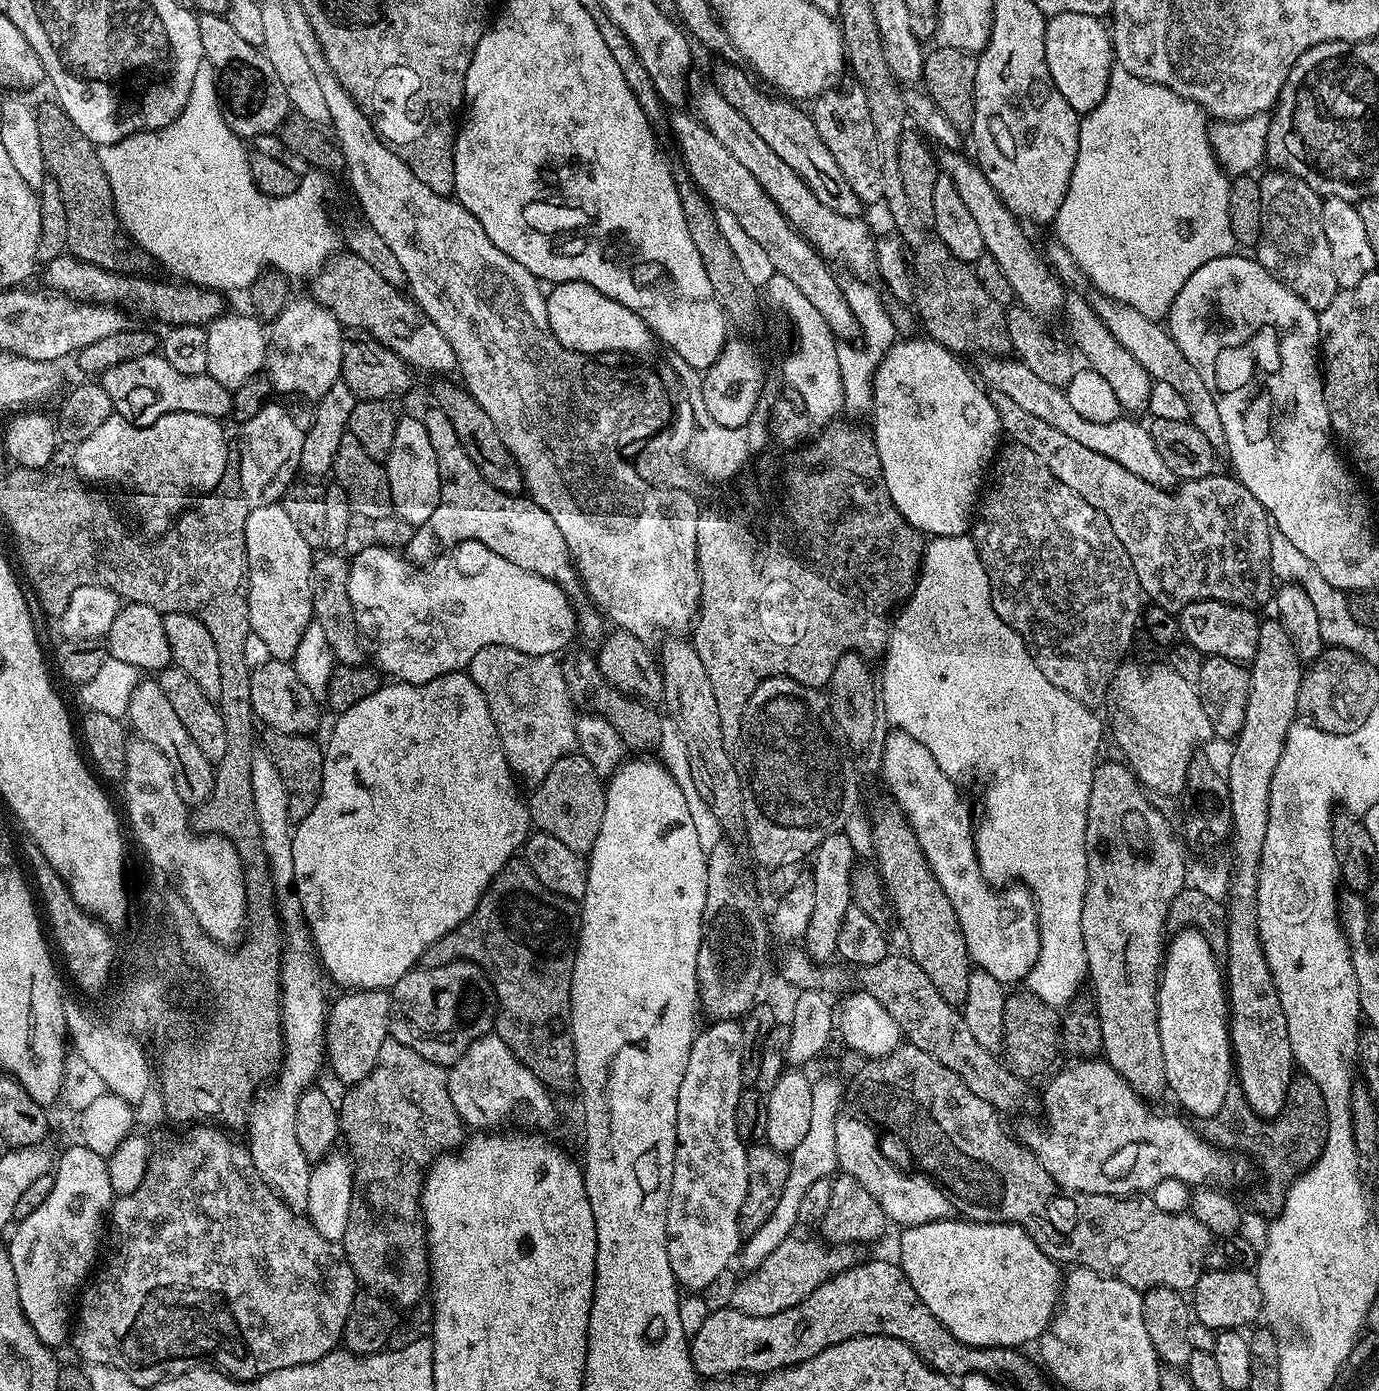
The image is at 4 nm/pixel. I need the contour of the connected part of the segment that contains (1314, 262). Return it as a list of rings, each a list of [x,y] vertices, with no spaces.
[[[1268,170],[1265,176],[1259,177],[1260,193],[1262,194],[1262,226],[1260,227],[1260,240],[1254,249],[1254,259],[1267,270],[1274,278],[1278,278],[1278,282],[1282,282],[1294,294],[1298,294],[1307,304],[1314,309],[1325,308],[1330,306],[1330,302],[1334,302],[1336,293],[1340,291],[1340,283],[1334,278],[1334,261],[1330,255],[1330,242],[1326,239],[1326,230],[1322,230],[1322,206],[1324,200],[1317,192],[1310,190],[1310,186],[1306,186],[1306,182],[1302,182],[1302,178],[1291,176],[1289,172],[1281,172],[1279,170]]]

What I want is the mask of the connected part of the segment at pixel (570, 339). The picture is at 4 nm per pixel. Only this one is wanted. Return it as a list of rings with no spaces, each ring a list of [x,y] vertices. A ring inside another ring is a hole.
[[[566,280],[553,288],[556,289],[546,296],[546,318],[550,322],[550,330],[554,330],[554,338],[558,338],[558,342],[571,352],[590,356],[596,348],[654,348],[654,337],[646,322],[642,322],[638,314],[626,310],[622,302],[606,298],[606,294],[581,280]]]

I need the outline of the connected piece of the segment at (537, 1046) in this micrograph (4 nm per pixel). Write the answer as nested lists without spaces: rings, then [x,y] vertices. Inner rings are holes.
[[[513,858],[490,881],[471,918],[431,944],[418,964],[433,968],[455,960],[470,960],[479,966],[492,983],[502,1013],[495,1035],[510,1046],[545,1088],[559,1094],[577,1087],[570,990],[579,934],[577,905],[546,890],[523,859]],[[520,940],[528,940],[528,944]]]

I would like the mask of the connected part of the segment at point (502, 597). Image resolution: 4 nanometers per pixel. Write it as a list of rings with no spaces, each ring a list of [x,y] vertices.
[[[466,540],[462,546],[457,546],[430,561],[429,564],[417,566],[408,561],[395,548],[371,548],[362,550],[358,555],[351,557],[348,566],[348,589],[350,590],[350,606],[356,613],[356,626],[361,633],[370,635],[376,639],[376,660],[381,673],[395,678],[405,684],[425,684],[439,676],[449,676],[451,672],[464,672],[468,664],[486,646],[506,646],[518,650],[522,654],[531,656],[550,656],[560,654],[565,651],[564,647],[571,642],[572,636],[578,632],[578,612],[572,609],[572,604],[568,601],[568,596],[563,592],[561,585],[554,580],[547,580],[533,572],[522,570],[522,566],[514,566],[514,562],[502,558],[502,554],[494,554],[490,546],[482,546],[476,540]]]

